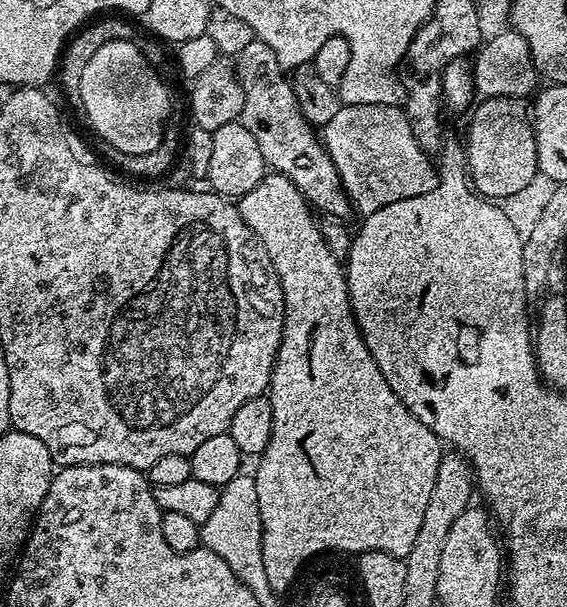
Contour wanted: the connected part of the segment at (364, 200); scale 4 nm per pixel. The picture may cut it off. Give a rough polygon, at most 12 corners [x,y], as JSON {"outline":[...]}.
{"outline":[[346,104],[323,143],[366,217],[435,190],[395,104]]}

